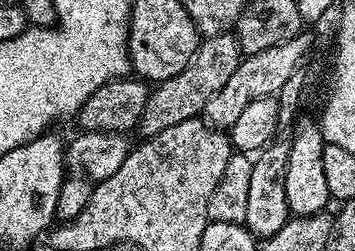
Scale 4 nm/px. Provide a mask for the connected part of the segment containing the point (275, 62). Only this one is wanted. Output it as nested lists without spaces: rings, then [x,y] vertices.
[[[301,34],[289,42],[281,42],[281,46],[261,50],[261,54],[244,56],[237,70],[233,70],[229,82],[225,82],[225,86],[221,86],[221,90],[217,90],[217,94],[213,94],[213,98],[209,98],[209,102],[203,107],[202,115],[207,123],[213,128],[229,130],[245,111],[245,106],[253,102],[253,98],[265,98],[279,93],[281,86],[285,86],[285,78],[289,78],[293,70],[301,67],[310,48],[310,38],[307,37],[307,34]]]

